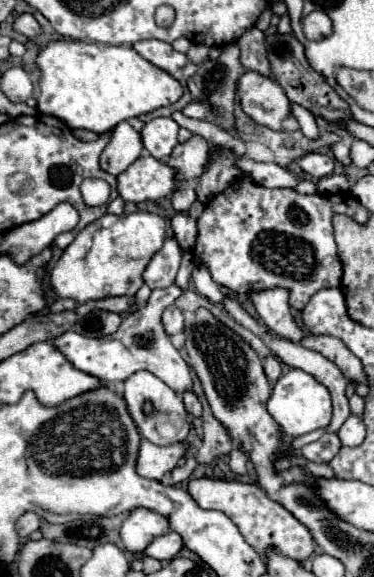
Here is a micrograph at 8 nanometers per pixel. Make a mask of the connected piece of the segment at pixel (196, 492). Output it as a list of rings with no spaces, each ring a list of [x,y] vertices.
[[[193,479],[187,485],[187,493],[199,501],[201,509],[217,509],[223,511],[247,539],[247,543],[265,559],[267,545],[275,545],[283,555],[305,561],[315,551],[315,541],[309,529],[299,523],[285,507],[273,501],[259,485],[241,483],[241,481],[219,481],[219,479]]]

